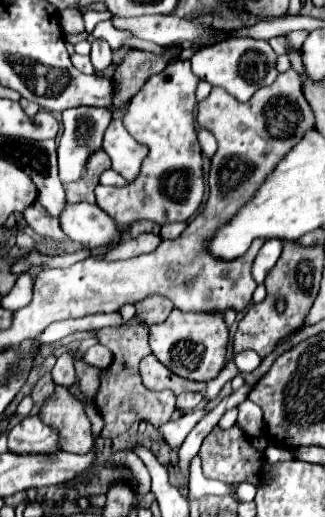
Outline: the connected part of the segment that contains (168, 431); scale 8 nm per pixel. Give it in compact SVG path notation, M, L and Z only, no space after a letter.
M196 408L196 410L188 412L188 414L184 414L184 416L178 418L178 420L166 422L164 426L158 428L158 432L164 436L164 440L166 440L172 448L178 448L180 442L184 442L184 438L188 436L188 432L196 426L196 422L198 422L204 414L208 414L206 408Z

